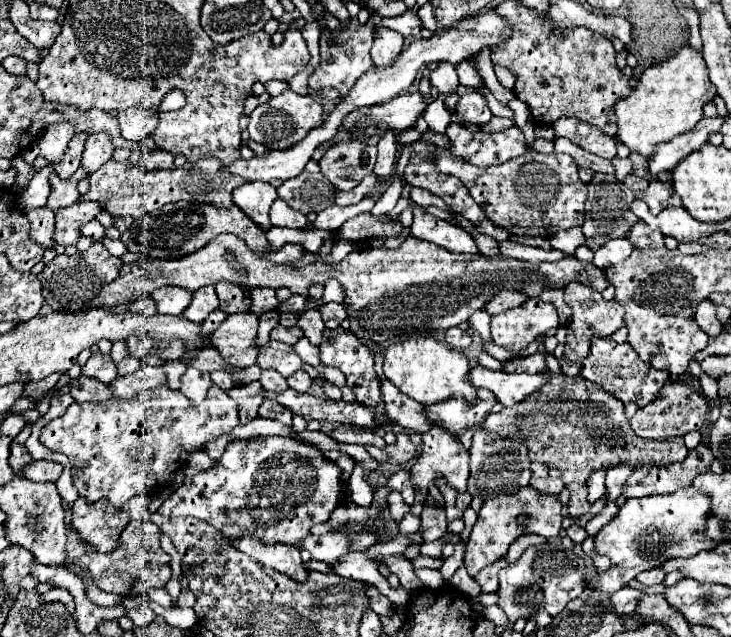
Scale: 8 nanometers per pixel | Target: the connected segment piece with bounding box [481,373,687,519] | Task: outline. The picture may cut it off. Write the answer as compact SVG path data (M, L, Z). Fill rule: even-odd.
M549 373L549 377L551 379L547 379L547 385L543 385L537 393L531 393L525 401L521 401L513 407L505 407L499 413L491 415L489 423L485 419L485 423L481 427L495 431L495 433L505 433L505 435L517 437L517 441L527 445L531 461L545 461L545 463L557 465L561 469L563 483L571 491L571 501L567 505L569 517L579 519L591 511L591 503L587 501L587 487L585 487L589 473L593 473L601 467L609 467L611 463L631 463L633 467L645 465L645 463L647 465L669 465L675 461L683 461L683 457L687 455L683 437L673 437L673 439L665 439L665 441L645 441L645 439L637 437L629 425L629 419L625 417L623 405L619 401L615 401L615 397L605 395L607 397L605 403L569 401L569 393L581 393L583 387L587 385L581 377L567 377L567 375L557 375L557 373Z

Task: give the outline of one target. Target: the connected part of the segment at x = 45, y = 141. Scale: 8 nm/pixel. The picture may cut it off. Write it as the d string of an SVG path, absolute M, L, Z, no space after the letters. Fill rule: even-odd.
M69 121L47 125L39 137L41 157L49 159L51 163L57 163L59 159L63 159L67 143L73 139L73 135L75 135L75 125Z

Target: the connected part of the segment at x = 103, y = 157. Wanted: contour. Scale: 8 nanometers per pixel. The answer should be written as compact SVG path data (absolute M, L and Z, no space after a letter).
M95 133L87 139L85 143L85 151L83 151L83 161L81 165L93 173L97 171L105 161L109 161L113 157L113 143L111 143L111 137L107 133Z

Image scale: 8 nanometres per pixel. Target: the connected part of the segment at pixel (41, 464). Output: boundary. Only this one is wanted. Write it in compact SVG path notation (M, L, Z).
M33 461L31 465L27 465L23 477L29 477L31 481L51 481L55 483L59 479L63 471L63 465L53 463L53 461Z

